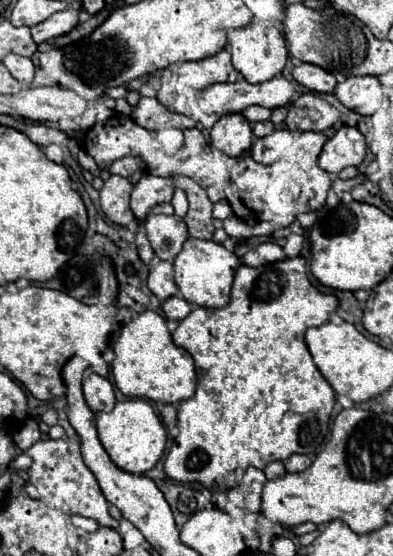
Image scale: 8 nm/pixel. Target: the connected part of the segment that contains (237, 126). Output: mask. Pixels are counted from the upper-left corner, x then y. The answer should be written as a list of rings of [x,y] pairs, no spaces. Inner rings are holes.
[[[241,113],[223,115],[211,129],[211,143],[229,157],[241,157],[253,143],[251,123]]]

